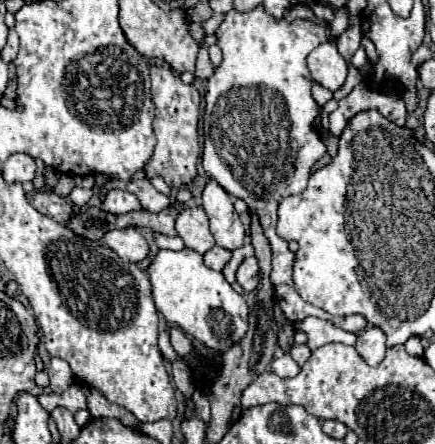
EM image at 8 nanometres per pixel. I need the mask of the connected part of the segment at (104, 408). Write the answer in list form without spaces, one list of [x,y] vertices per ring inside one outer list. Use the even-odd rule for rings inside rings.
[[[83,386],[83,392],[85,392],[85,396],[87,396],[87,408],[89,408],[89,412],[91,412],[91,418],[117,418],[117,420],[121,420],[125,426],[129,426],[129,428],[137,428],[139,426],[139,422],[137,422],[137,418],[131,414],[131,412],[127,412],[125,408],[121,408],[121,406],[117,406],[117,404],[111,404],[107,398],[103,398],[97,390],[93,390],[93,388],[87,388],[87,386]]]

